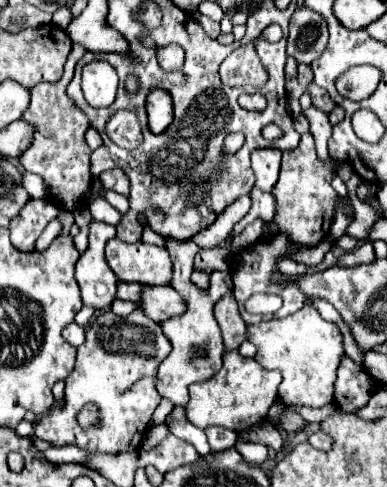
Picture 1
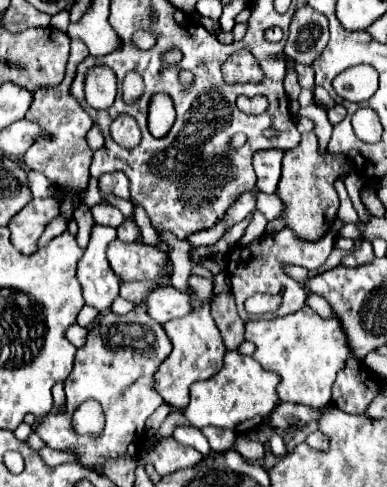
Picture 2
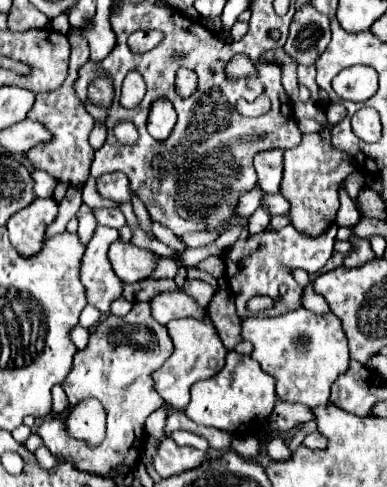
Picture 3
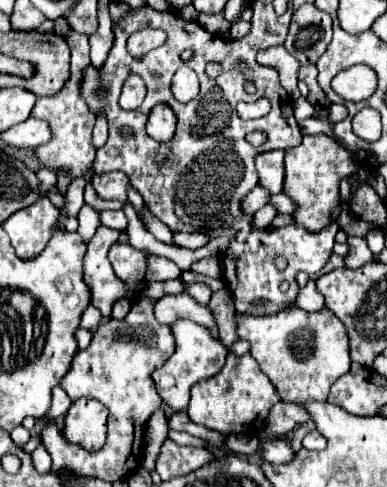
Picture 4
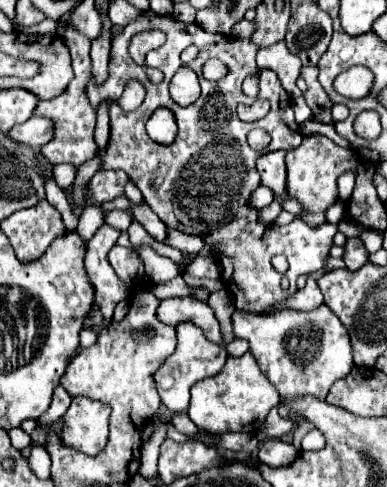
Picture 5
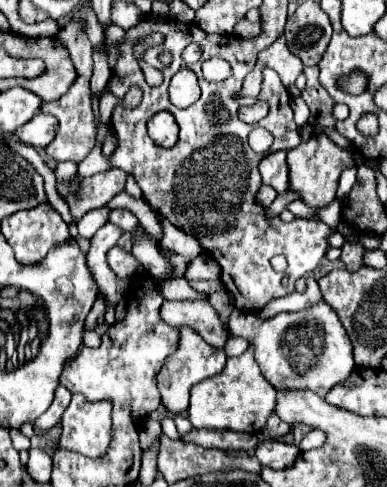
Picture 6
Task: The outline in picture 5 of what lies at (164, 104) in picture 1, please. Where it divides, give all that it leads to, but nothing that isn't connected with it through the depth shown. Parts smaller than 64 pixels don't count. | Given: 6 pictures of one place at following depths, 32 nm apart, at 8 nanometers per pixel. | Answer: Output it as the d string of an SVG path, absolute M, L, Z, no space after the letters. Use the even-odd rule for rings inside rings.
M156 108L156 112L146 122L148 136L158 144L170 144L176 136L176 118L168 108Z

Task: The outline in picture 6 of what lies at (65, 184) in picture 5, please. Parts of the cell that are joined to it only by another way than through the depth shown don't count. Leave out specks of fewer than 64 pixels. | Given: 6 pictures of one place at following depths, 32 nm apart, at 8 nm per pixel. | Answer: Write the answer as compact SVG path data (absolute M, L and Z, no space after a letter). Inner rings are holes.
M61 162L54 170L57 181L69 182L77 173L78 165L75 162Z

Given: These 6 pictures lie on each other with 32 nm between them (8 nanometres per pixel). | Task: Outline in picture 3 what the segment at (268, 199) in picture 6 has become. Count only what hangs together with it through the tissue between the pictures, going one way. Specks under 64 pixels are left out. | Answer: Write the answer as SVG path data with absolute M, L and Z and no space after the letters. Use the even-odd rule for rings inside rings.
M254 188L254 190L250 190L250 192L246 192L244 196L240 196L240 204L236 204L236 212L234 212L234 216L238 216L238 218L248 218L248 216L252 216L252 212L256 210L256 208L260 208L260 198L262 198L262 190L260 188Z

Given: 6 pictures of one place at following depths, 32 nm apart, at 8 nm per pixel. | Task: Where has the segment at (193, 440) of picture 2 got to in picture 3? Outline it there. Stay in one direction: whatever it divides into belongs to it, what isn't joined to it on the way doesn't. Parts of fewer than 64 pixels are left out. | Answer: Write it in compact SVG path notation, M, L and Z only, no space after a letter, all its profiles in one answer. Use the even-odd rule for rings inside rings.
M176 430L172 432L172 440L176 440L176 444L180 446L192 446L192 448L198 448L202 452L208 452L208 440L204 436L198 436L194 432L188 432L188 430Z

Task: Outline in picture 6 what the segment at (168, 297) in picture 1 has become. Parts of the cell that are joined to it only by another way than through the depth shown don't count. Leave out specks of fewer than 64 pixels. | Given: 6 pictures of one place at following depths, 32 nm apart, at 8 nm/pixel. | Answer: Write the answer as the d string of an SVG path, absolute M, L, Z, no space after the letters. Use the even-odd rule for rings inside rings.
M164 300L160 306L160 318L170 326L192 326L200 332L208 344L224 348L228 334L206 300Z

